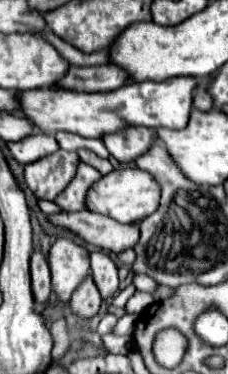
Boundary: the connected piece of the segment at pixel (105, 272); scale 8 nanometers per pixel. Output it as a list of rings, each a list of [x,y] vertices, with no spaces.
[[[93,251],[91,253],[91,271],[93,271],[93,281],[97,283],[101,297],[103,299],[111,297],[119,285],[115,261],[105,251]]]

